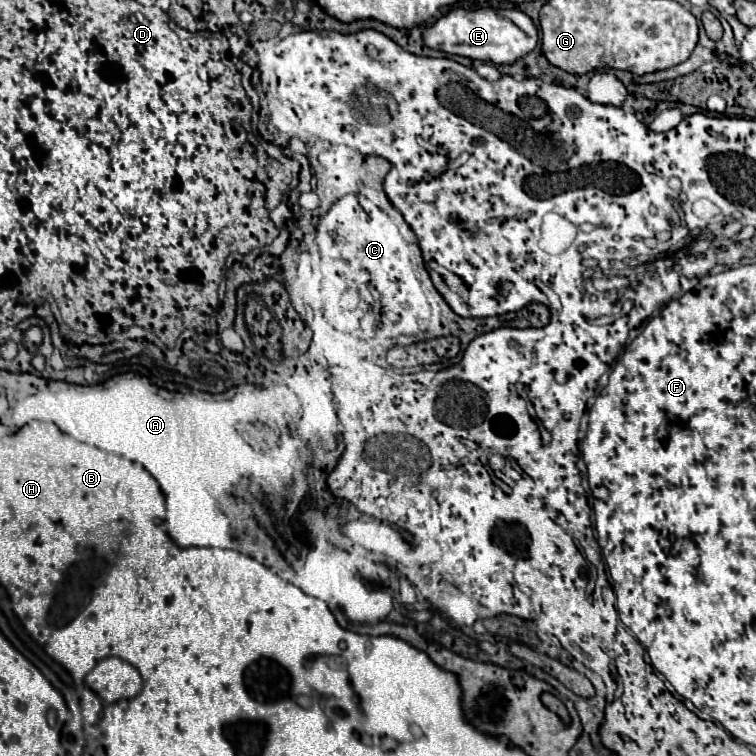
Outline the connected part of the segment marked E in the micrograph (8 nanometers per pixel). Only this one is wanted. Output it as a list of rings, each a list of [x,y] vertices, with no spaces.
[[[456,7],[424,31],[424,43],[430,49],[438,49],[450,55],[480,59],[494,65],[500,65],[500,63],[512,65],[514,61],[526,57],[536,47],[538,29],[534,21],[518,9],[496,11],[492,7],[480,7],[480,9],[468,11],[468,9]]]

